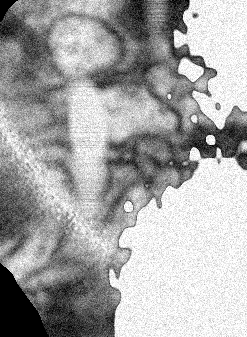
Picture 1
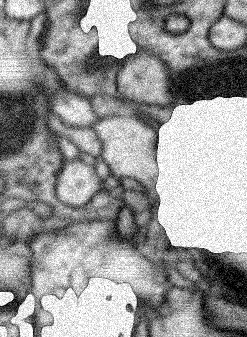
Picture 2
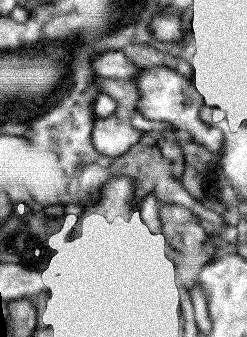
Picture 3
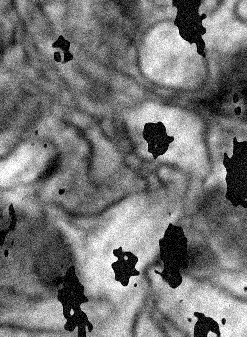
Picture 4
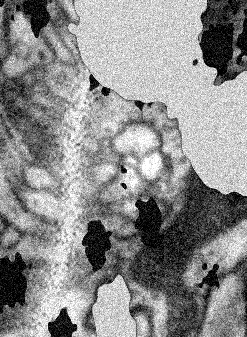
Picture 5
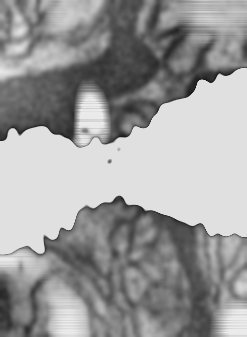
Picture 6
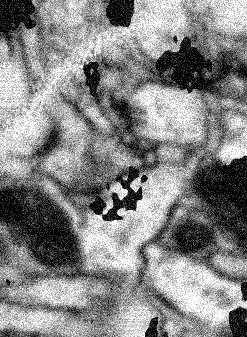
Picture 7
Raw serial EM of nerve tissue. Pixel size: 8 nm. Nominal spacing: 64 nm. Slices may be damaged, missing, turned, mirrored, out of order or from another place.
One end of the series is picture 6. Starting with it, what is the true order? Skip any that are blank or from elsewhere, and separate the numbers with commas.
6, 5, 3, 2, 1, 4, 7

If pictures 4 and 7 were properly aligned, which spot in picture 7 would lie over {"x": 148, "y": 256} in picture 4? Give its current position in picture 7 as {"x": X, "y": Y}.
{"x": 144, "y": 235}

